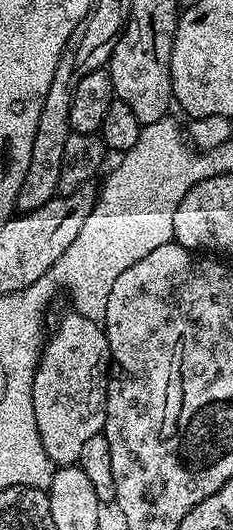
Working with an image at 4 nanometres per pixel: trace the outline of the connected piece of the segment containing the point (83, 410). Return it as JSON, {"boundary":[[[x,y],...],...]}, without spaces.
{"boundary":[[[69,311],[64,318],[56,325],[56,330],[47,334],[46,340],[40,350],[40,362],[36,368],[34,375],[34,415],[38,419],[38,431],[42,435],[42,445],[46,447],[46,455],[50,455],[53,466],[75,465],[82,455],[82,446],[90,439],[94,439],[94,435],[103,433],[104,424],[106,423],[106,403],[108,402],[108,387],[110,384],[110,373],[108,377],[108,369],[112,365],[112,352],[108,346],[108,336],[104,333],[103,324],[99,321],[91,321],[82,316],[82,314]]]}

